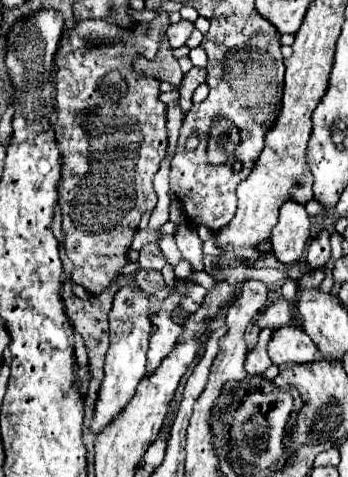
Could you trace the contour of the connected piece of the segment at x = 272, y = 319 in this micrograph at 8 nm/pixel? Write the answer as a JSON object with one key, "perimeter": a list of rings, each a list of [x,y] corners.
{"perimeter":[[[280,297],[280,299],[276,299],[274,303],[270,303],[268,309],[262,309],[262,311],[254,317],[254,321],[256,321],[262,329],[264,329],[266,325],[272,327],[272,329],[282,327],[282,325],[292,325],[292,305],[290,305],[284,297]]]}

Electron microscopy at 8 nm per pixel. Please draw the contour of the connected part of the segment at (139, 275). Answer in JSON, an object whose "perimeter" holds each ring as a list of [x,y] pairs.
{"perimeter":[[[156,270],[136,271],[134,283],[142,289],[142,291],[146,291],[148,295],[154,295],[156,292],[162,290],[162,287],[164,287],[162,274],[160,271]]]}

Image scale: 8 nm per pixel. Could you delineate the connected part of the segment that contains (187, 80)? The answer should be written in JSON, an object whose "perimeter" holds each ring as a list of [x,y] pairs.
{"perimeter":[[[192,67],[186,75],[184,75],[184,81],[182,81],[182,87],[180,87],[180,107],[182,111],[190,111],[192,107],[192,93],[194,89],[204,83],[206,79],[206,71],[204,69],[198,69],[198,67]]]}

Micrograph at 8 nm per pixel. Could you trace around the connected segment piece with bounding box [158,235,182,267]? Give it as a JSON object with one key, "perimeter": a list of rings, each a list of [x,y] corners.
{"perimeter":[[[162,235],[162,237],[160,237],[160,241],[158,241],[158,247],[162,249],[162,253],[164,253],[166,261],[168,261],[172,267],[176,267],[176,265],[178,265],[178,261],[182,259],[182,255],[180,255],[180,251],[178,251],[176,243],[174,243],[174,237],[172,237],[172,235]]]}

